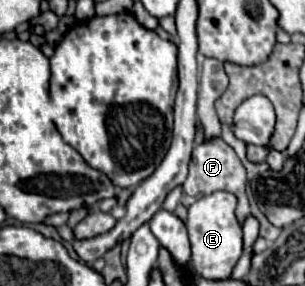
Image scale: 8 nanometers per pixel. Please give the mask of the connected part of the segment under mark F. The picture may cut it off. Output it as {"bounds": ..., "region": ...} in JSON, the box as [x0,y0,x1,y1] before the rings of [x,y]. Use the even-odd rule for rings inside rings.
{"bounds":[183,138,249,222],"region":[[[223,138],[205,140],[205,142],[201,142],[193,148],[193,156],[191,156],[191,162],[189,162],[189,176],[183,182],[183,190],[189,196],[213,194],[217,190],[233,192],[239,200],[237,218],[239,218],[239,222],[243,222],[245,216],[249,214],[249,200],[247,200],[247,194],[245,194],[245,186],[247,186],[247,170],[243,166],[243,162],[237,158],[235,150]]]}

